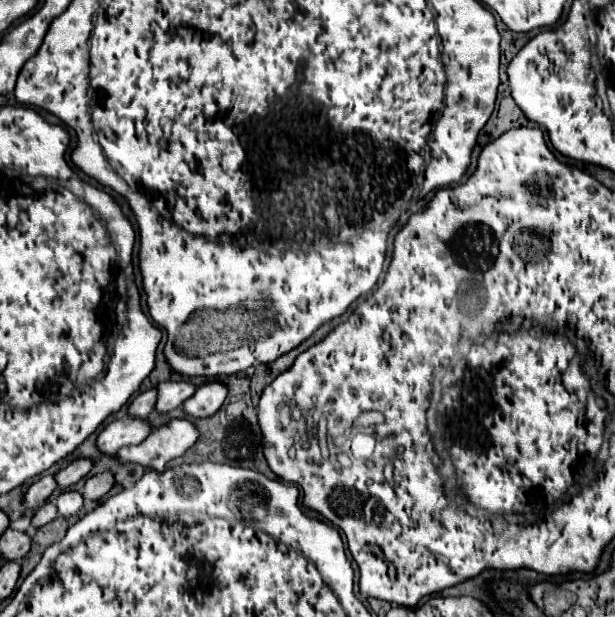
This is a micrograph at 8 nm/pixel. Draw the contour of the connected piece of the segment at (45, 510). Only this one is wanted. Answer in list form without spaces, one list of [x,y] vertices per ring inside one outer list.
[[[46,501],[44,507],[40,507],[40,509],[36,511],[36,515],[32,517],[32,527],[36,529],[36,527],[40,527],[40,525],[46,525],[46,523],[54,521],[56,515],[58,515],[58,513],[56,513],[56,505],[50,503],[50,501]]]

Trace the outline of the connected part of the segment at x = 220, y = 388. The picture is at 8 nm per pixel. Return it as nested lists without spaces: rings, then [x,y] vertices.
[[[212,379],[196,389],[196,393],[184,403],[184,411],[192,417],[210,417],[222,407],[226,397],[228,385],[218,379]]]

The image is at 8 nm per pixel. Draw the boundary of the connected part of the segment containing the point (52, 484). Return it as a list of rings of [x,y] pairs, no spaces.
[[[44,475],[42,479],[38,479],[30,489],[28,493],[24,495],[24,507],[34,507],[36,503],[40,501],[46,501],[54,491],[58,489],[56,485],[56,475]]]

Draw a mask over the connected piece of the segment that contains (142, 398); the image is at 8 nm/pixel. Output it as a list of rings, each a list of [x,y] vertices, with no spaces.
[[[148,389],[132,401],[128,413],[136,417],[148,417],[154,411],[154,405],[156,405],[156,389]]]

